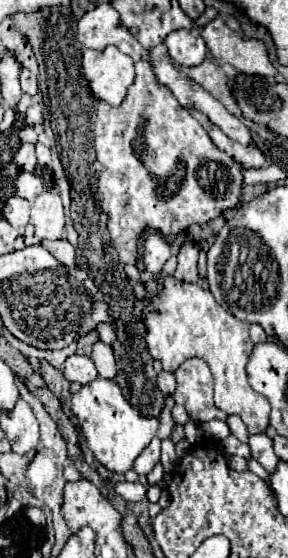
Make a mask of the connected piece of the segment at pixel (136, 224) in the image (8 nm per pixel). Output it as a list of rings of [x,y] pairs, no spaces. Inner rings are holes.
[[[136,64],[136,82],[128,90],[124,102],[114,108],[106,102],[98,102],[94,122],[94,148],[96,158],[102,164],[98,178],[96,200],[102,212],[108,214],[108,232],[112,244],[124,264],[136,264],[140,236],[148,232],[160,232],[172,236],[184,232],[190,224],[204,224],[220,216],[226,208],[238,204],[242,194],[242,168],[226,152],[218,150],[200,122],[186,110],[180,108],[178,100],[168,88],[156,84],[156,76],[148,64]]]

